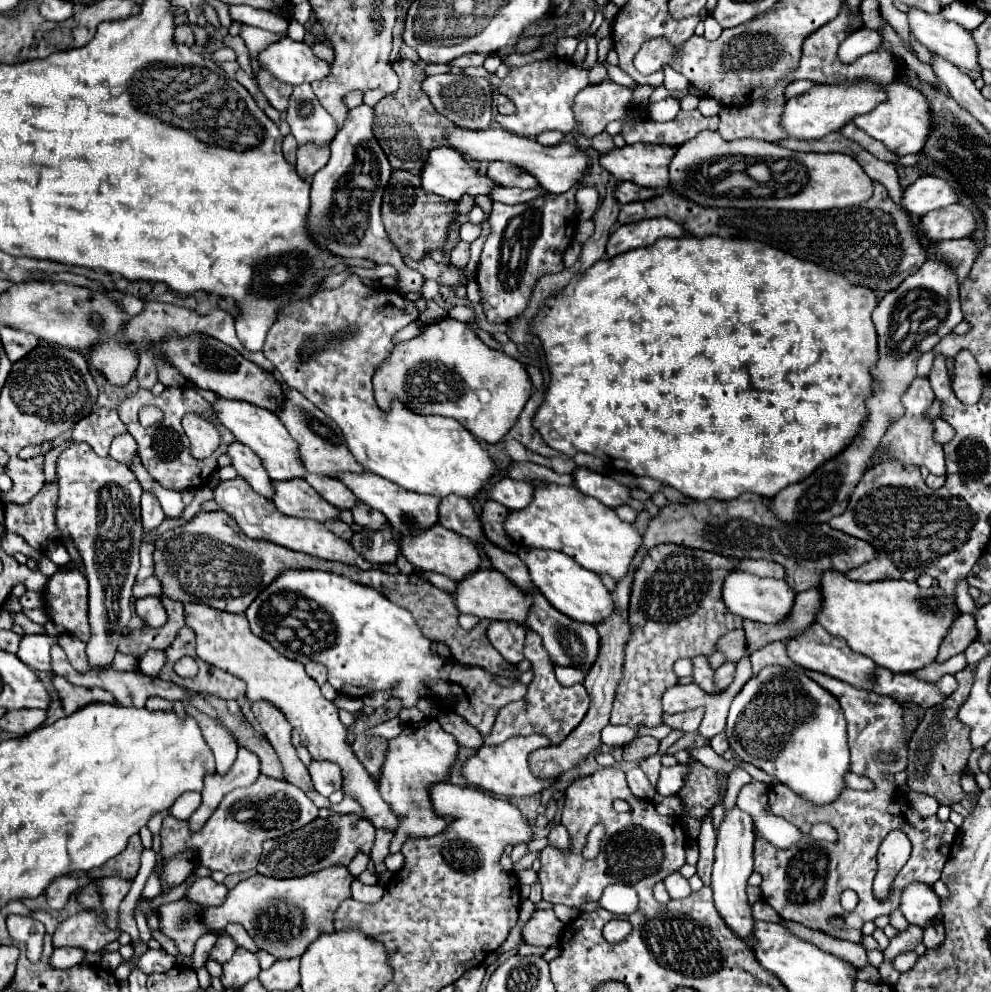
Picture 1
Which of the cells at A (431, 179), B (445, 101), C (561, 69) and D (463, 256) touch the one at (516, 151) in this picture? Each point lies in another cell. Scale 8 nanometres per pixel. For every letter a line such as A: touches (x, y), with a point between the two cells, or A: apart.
A: touches (457, 151)
B: touches (473, 129)
C: touches (512, 131)
D: apart

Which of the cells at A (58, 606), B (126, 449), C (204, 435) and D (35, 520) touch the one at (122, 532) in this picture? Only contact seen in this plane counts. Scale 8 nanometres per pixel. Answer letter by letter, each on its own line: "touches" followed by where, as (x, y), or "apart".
A: touches (87, 608)
B: touches (118, 461)
C: apart
D: touches (54, 509)

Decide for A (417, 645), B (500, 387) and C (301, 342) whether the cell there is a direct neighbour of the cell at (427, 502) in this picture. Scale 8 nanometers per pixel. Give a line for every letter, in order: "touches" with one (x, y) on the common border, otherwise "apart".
A: apart
B: apart
C: touches (401, 486)

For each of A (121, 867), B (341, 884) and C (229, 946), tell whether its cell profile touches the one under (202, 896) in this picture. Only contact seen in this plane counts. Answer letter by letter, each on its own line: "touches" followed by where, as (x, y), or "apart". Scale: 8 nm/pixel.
A: apart
B: touches (219, 904)
C: apart

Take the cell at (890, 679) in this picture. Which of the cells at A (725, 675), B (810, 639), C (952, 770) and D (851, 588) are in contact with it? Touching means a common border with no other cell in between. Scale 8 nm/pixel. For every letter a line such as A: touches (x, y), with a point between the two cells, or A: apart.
A: apart
B: touches (873, 677)
C: touches (936, 703)
D: touches (891, 670)

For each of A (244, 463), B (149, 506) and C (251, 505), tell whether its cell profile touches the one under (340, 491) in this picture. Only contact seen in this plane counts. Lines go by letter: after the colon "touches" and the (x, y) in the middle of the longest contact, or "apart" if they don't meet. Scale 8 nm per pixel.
A: apart
B: apart
C: apart

